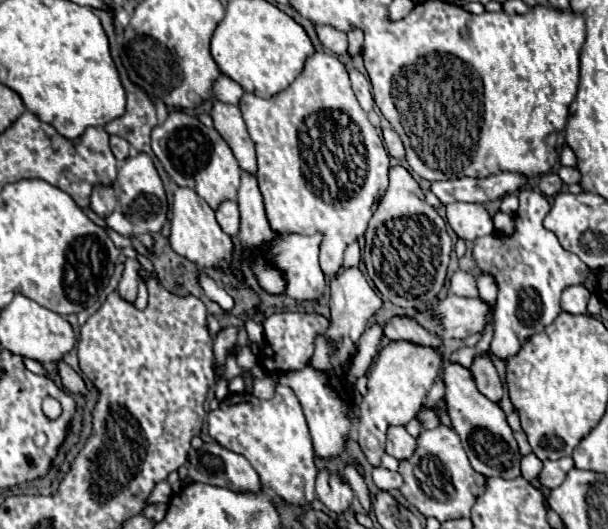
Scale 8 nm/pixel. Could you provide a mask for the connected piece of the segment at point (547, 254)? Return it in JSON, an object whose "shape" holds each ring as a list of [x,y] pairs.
{"shape":[[[528,188],[520,190],[520,208],[514,214],[516,226],[512,234],[488,234],[476,238],[472,244],[472,258],[480,268],[480,274],[488,274],[496,280],[498,302],[494,308],[494,338],[490,350],[494,356],[506,360],[514,356],[522,342],[542,332],[552,324],[560,308],[560,294],[568,286],[584,284],[588,266],[576,256],[564,250],[558,238],[542,226],[544,216],[550,212],[550,204],[542,192]]]}

